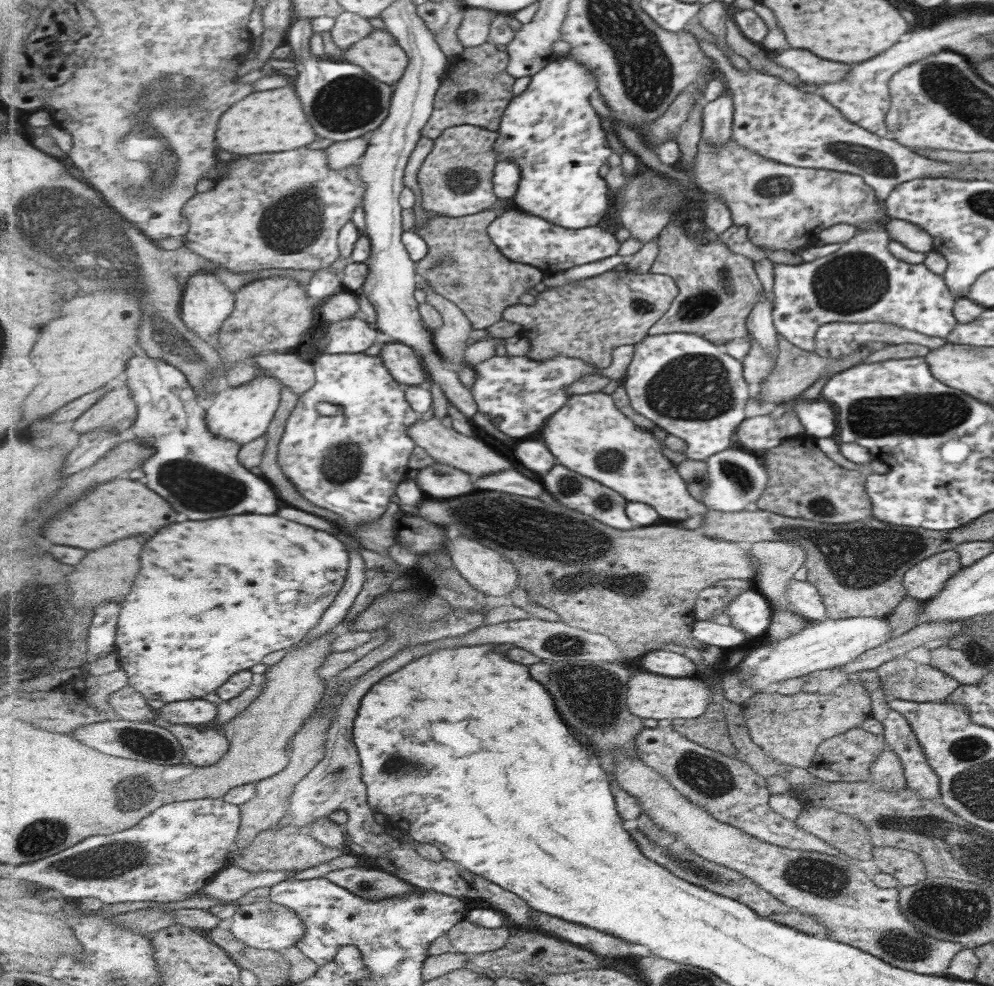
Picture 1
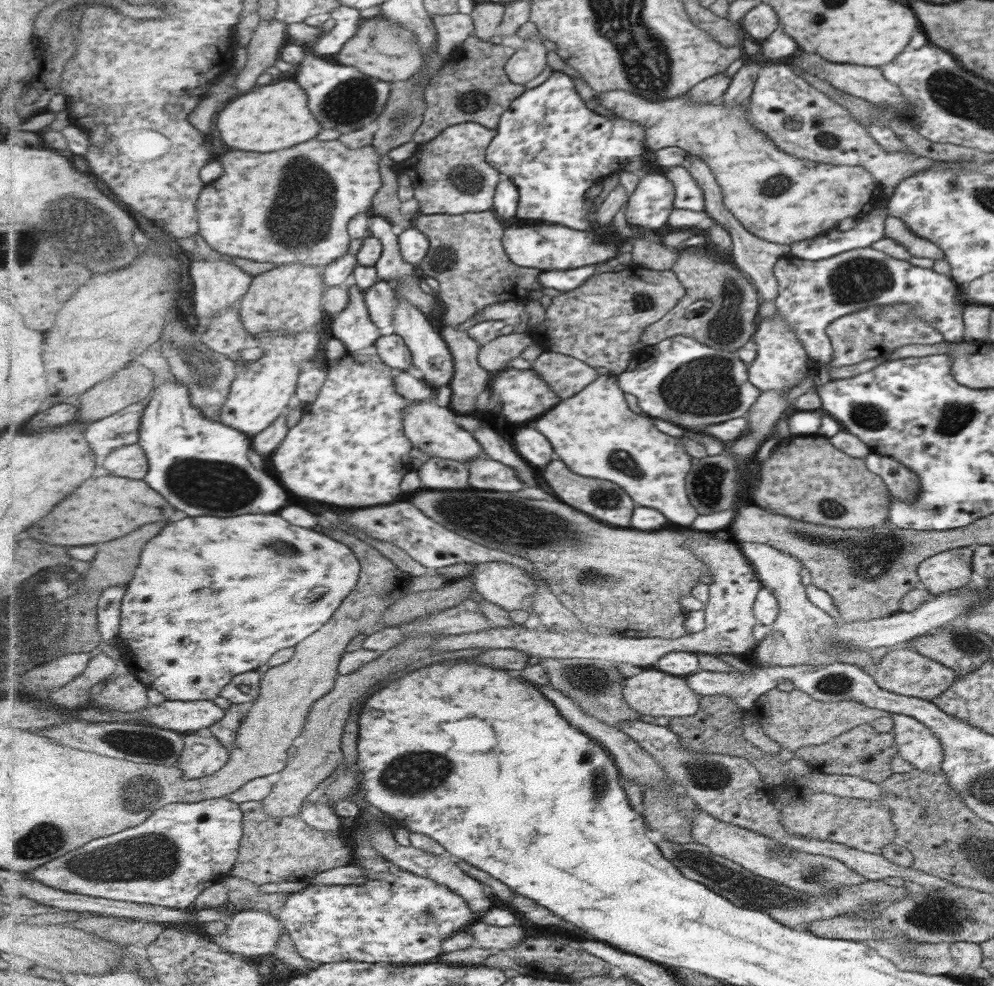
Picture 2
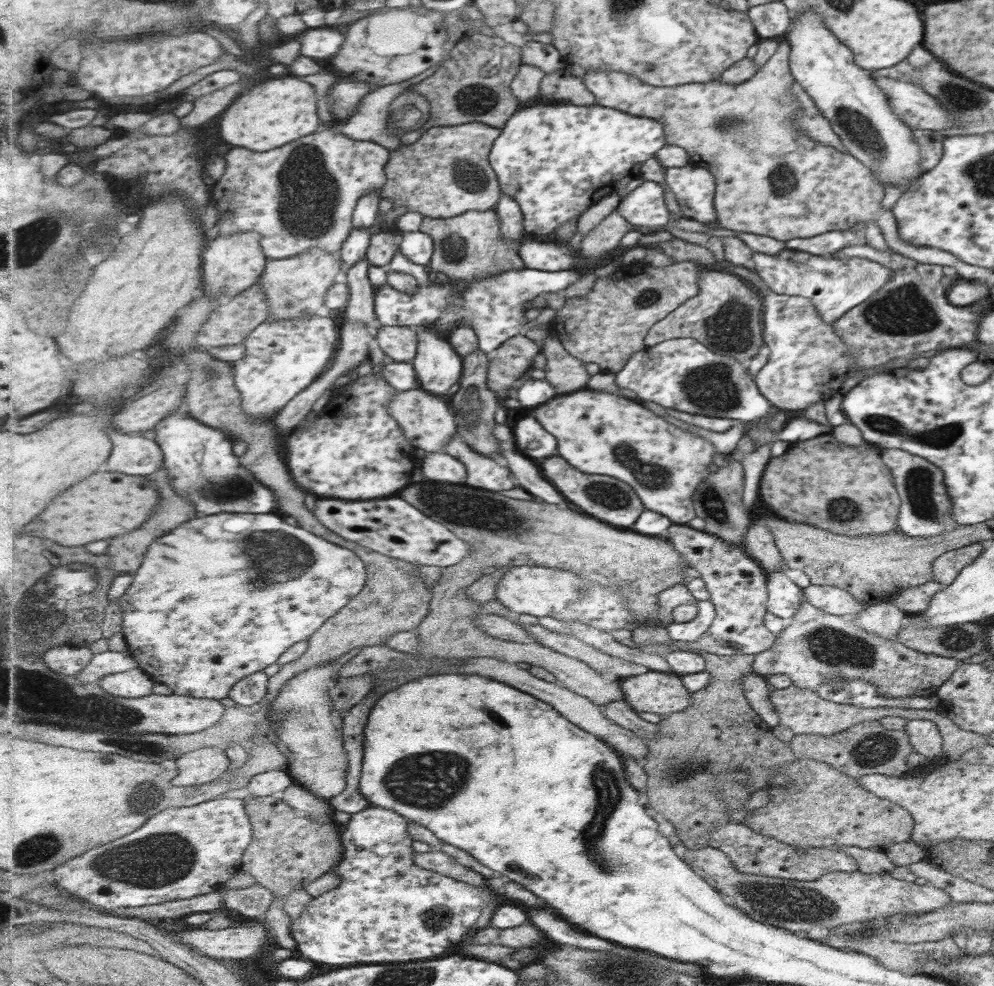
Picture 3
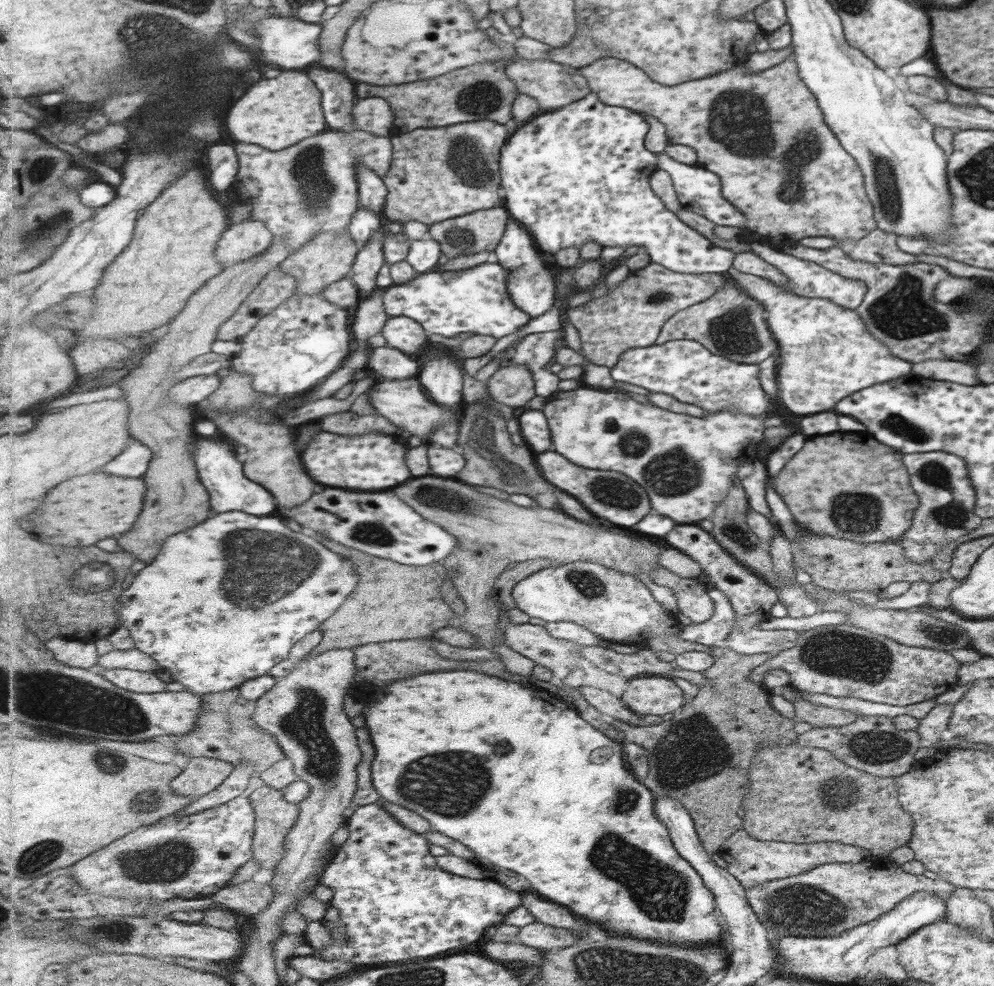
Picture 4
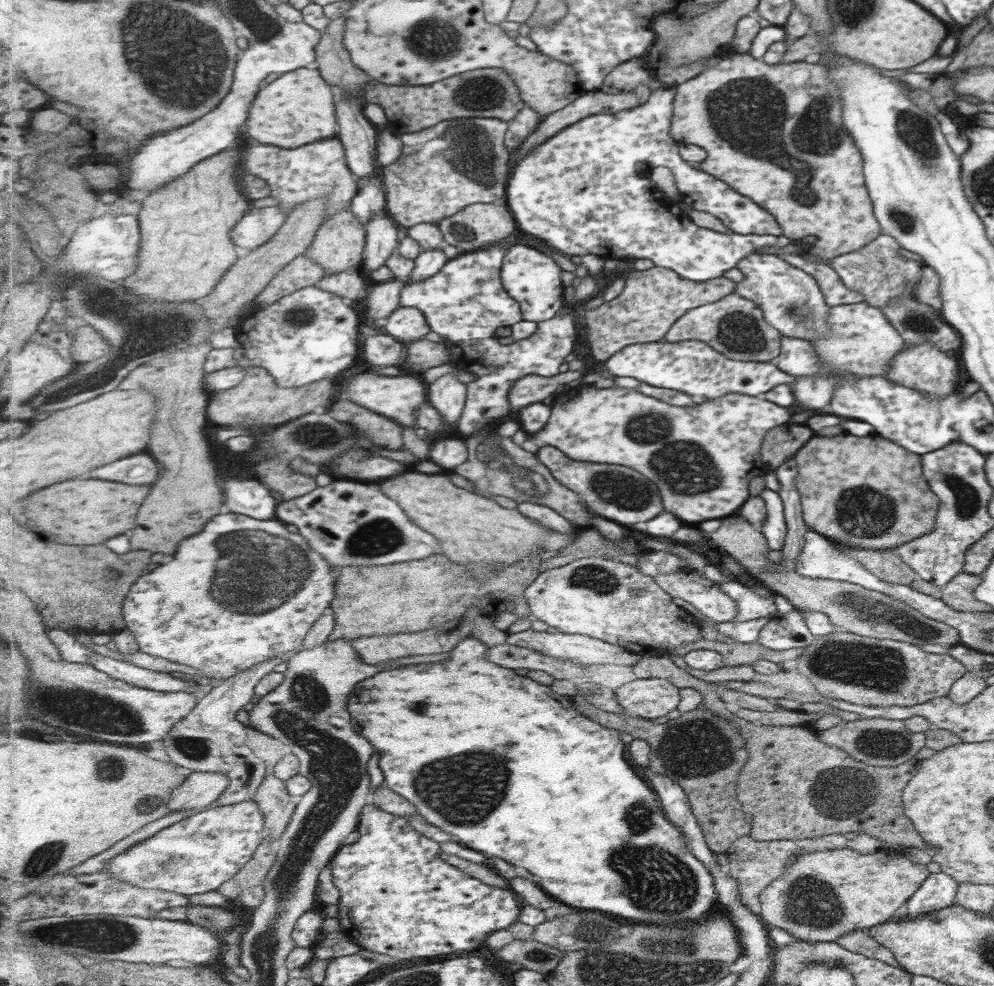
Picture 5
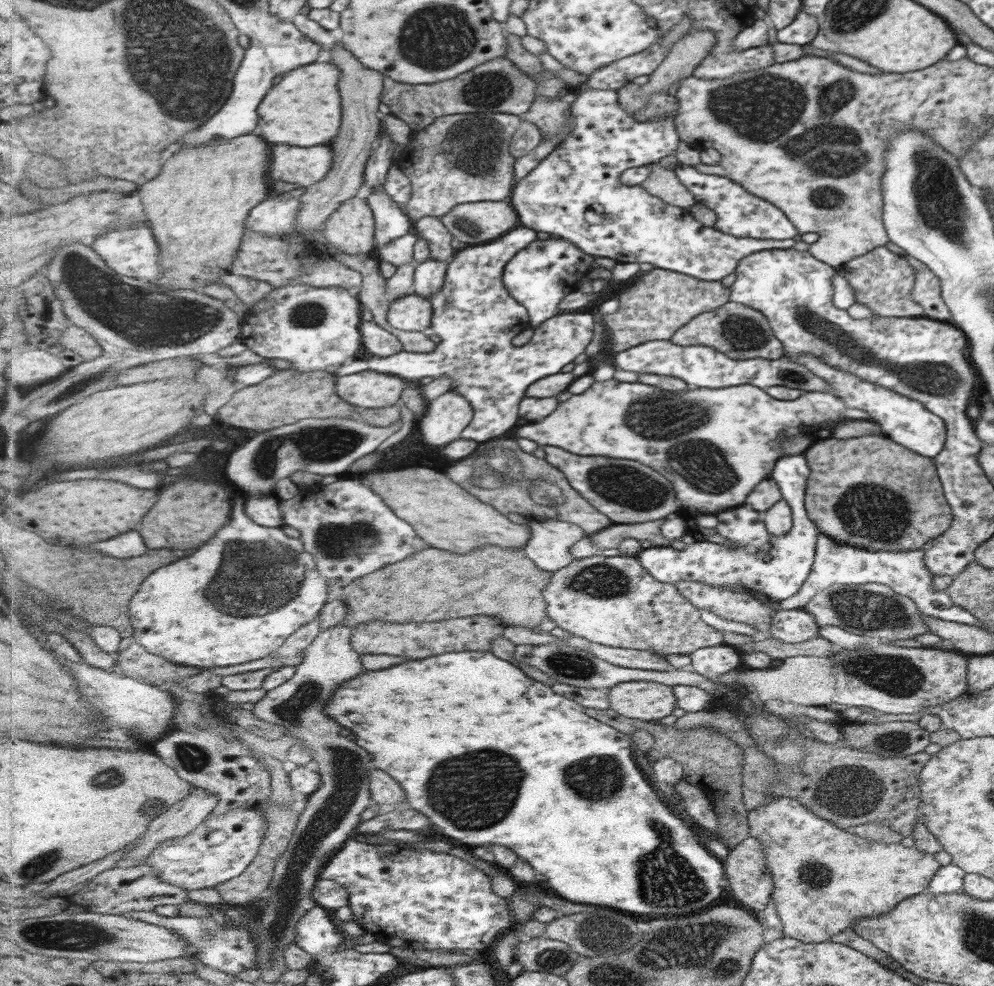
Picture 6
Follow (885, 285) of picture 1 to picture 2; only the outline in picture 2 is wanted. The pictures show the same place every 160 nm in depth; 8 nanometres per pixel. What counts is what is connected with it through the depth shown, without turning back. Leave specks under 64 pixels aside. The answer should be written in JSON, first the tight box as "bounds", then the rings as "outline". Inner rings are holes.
{"bounds":[772,246,964,364],"outline":[[[870,246],[853,248],[821,260],[779,257],[772,268],[776,282],[776,313],[795,331],[796,339],[817,364],[831,360],[831,343],[824,328],[836,318],[867,306],[907,303],[912,313],[939,331],[945,341],[962,340],[964,326],[960,288],[933,269],[891,258]]]}

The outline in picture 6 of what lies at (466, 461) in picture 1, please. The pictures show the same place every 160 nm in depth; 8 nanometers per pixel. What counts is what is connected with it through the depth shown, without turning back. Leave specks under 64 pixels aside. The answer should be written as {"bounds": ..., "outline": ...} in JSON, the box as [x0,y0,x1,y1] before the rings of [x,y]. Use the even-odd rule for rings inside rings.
{"bounds":[337,371,407,408],"outline":[[[363,371],[341,376],[337,391],[341,398],[358,408],[385,408],[401,402],[403,391],[407,388],[405,381],[397,375]]]}

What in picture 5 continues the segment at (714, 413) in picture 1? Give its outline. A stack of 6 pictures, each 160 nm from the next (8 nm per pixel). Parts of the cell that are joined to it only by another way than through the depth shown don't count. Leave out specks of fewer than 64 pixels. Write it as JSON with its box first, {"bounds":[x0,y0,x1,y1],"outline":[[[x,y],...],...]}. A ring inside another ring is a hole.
{"bounds":[606,340,796,401],"outline":[[[665,340],[627,345],[606,361],[609,372],[616,376],[631,376],[641,383],[679,390],[696,401],[712,401],[722,394],[739,393],[757,397],[778,384],[792,386],[796,377],[779,370],[772,362],[736,361],[721,355],[707,343],[699,341],[667,342]]]}

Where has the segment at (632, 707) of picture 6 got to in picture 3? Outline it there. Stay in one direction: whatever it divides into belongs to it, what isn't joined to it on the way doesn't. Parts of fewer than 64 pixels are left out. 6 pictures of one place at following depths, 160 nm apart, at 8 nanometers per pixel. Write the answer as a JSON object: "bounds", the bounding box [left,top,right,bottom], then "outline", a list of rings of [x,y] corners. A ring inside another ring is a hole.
{"bounds":[621,671,692,715],"outline":[[[649,671],[639,676],[633,676],[621,680],[622,689],[625,693],[625,700],[637,712],[653,712],[657,715],[668,714],[671,712],[684,712],[683,708],[692,702],[689,698],[687,690],[682,685],[681,676],[674,673],[663,673],[657,671]]]}

